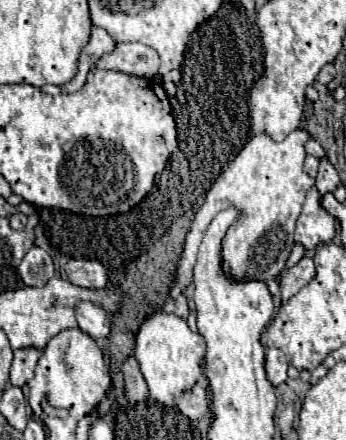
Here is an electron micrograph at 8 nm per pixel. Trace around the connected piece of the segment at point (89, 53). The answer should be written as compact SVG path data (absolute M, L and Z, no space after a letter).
M95 25L91 27L91 37L87 41L87 45L83 47L81 55L79 55L79 65L77 65L77 75L65 83L65 85L45 85L43 91L45 93L63 93L63 91L77 91L83 83L85 83L85 77L87 77L87 71L89 67L105 53L109 53L111 49L115 47L115 41L107 35L107 31L103 29L97 29Z

